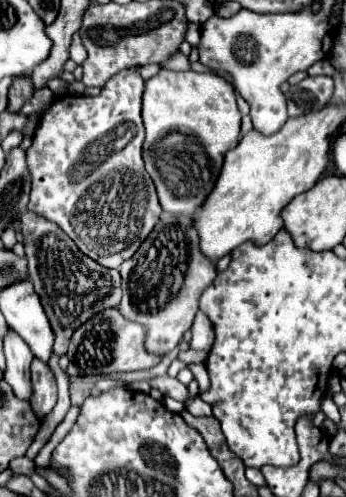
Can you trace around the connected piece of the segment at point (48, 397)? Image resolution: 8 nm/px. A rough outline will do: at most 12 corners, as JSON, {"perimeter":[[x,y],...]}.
{"perimeter":[[33,360],[31,408],[47,416],[57,404],[57,382],[49,364]]}

